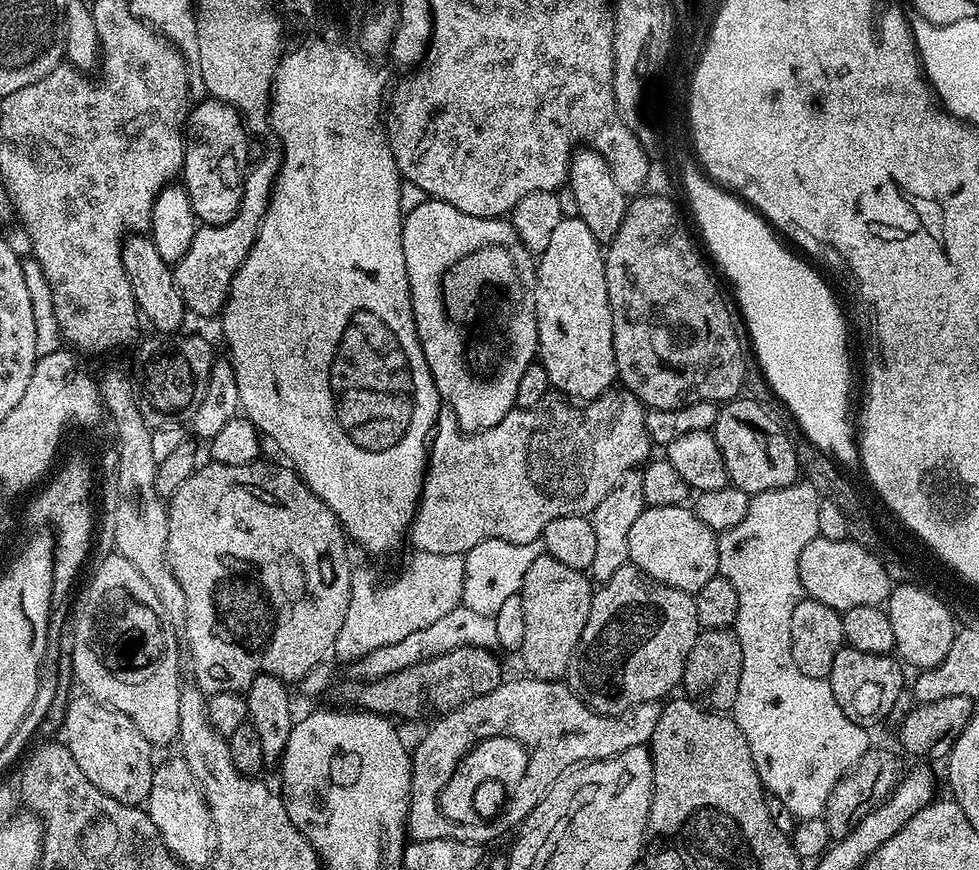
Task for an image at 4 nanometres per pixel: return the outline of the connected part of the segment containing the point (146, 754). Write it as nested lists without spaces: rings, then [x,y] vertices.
[[[79,695],[69,702],[64,712],[62,736],[70,754],[74,754],[74,762],[78,762],[78,770],[82,770],[82,774],[86,774],[86,778],[90,778],[90,782],[102,790],[102,794],[123,804],[143,805],[152,785],[153,745],[126,714],[99,704],[90,695]]]

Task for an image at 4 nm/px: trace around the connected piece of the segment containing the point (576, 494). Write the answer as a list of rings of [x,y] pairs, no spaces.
[[[616,391],[603,392],[598,399],[585,403],[583,406],[577,406],[564,398],[556,398],[560,400],[549,399],[543,404],[535,404],[532,408],[515,407],[510,414],[506,414],[506,418],[502,418],[502,422],[498,422],[498,426],[490,426],[486,430],[471,434],[460,429],[454,410],[450,410],[447,406],[441,407],[436,419],[436,427],[430,437],[428,467],[424,474],[424,487],[420,489],[420,503],[416,505],[416,516],[412,520],[410,529],[410,541],[412,540],[413,544],[411,547],[417,552],[425,551],[428,554],[452,554],[463,557],[475,544],[486,539],[505,539],[506,542],[526,544],[532,540],[541,539],[546,526],[550,522],[554,522],[554,518],[588,516],[592,513],[598,506],[598,502],[602,502],[602,498],[606,498],[606,494],[610,494],[612,487],[627,472],[639,469],[649,459],[650,453],[648,451],[653,451],[654,448],[646,430],[646,418],[644,417],[646,409],[644,405],[633,392]]]

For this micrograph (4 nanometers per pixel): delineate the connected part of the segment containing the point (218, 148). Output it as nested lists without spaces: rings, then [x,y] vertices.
[[[205,98],[189,111],[184,129],[182,183],[201,225],[225,224],[238,214],[244,193],[244,177],[250,167],[248,140],[250,133],[244,126],[243,116],[226,102]]]

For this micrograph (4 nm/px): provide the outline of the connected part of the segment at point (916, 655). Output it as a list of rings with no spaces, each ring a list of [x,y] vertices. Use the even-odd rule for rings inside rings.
[[[897,583],[888,593],[886,611],[890,618],[890,626],[894,626],[895,655],[909,669],[933,668],[942,662],[942,658],[946,658],[946,654],[950,654],[950,646],[956,637],[958,624],[952,610],[934,594],[916,584]]]

